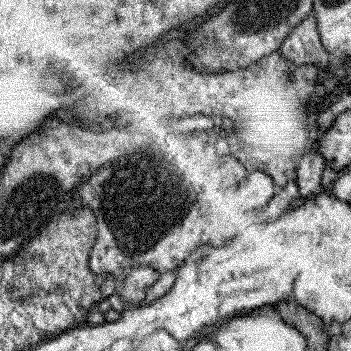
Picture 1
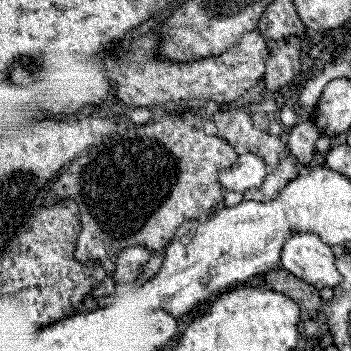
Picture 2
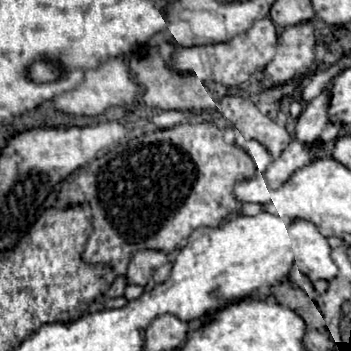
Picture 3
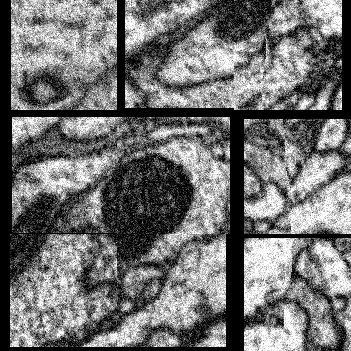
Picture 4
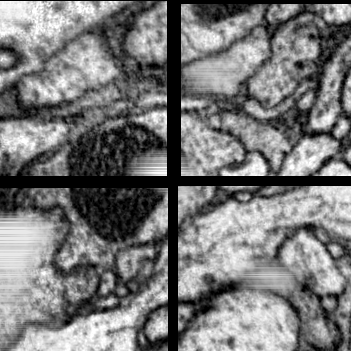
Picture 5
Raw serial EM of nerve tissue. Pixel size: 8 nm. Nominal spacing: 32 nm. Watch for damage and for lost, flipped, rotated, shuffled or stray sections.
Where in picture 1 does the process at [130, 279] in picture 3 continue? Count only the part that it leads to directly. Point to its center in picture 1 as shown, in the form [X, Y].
[142, 278]

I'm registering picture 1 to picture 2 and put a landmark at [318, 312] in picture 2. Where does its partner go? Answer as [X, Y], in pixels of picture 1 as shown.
[323, 347]

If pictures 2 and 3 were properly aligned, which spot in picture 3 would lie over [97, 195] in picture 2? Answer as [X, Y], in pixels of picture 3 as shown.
[112, 197]

